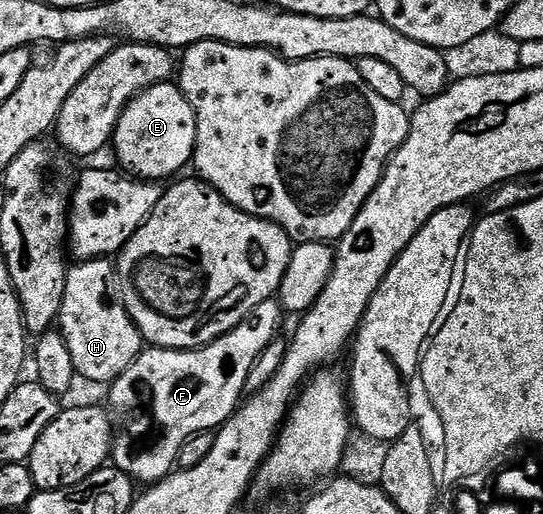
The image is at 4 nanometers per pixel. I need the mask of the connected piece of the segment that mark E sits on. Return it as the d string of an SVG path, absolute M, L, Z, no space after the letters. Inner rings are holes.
M168 81L145 89L132 99L119 118L113 148L124 172L144 181L164 181L178 176L178 171L194 160L196 137L193 109L178 86Z

